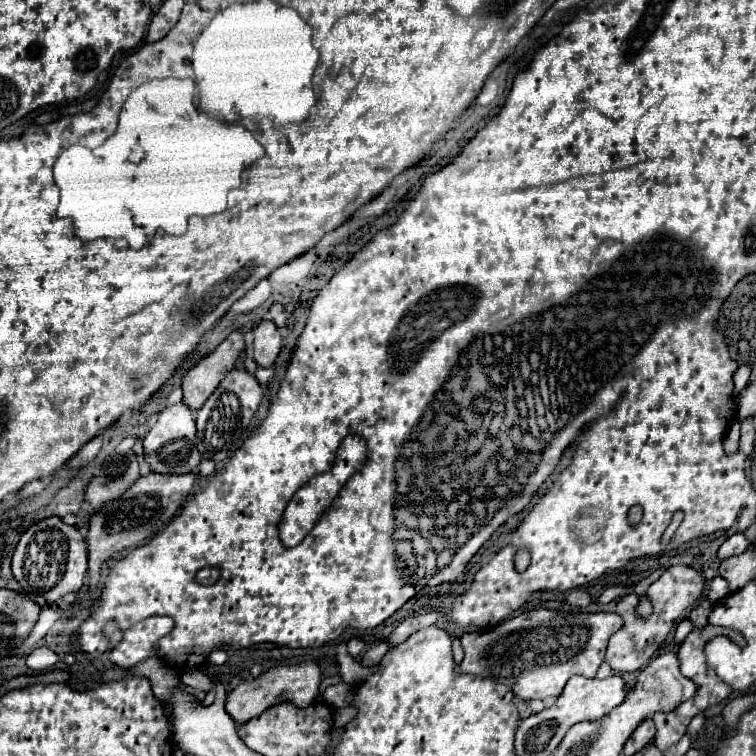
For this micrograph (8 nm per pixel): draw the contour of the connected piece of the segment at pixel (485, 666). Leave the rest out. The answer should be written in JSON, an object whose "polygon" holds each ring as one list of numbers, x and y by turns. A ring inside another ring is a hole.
{"polygon":[[525,611,513,619,505,619,499,627,489,631,465,633,461,637,465,659,461,661,459,671,503,683,523,701,559,697,569,677,595,677,605,659,609,635,619,631,619,625,623,625,623,619,617,613],[483,641,489,643,483,645]]}

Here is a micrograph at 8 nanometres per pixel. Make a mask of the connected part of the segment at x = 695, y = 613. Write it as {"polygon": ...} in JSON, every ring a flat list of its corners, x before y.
{"polygon":[[703,599,703,601,689,613,689,619,693,621,695,627,705,627,705,625,707,625,707,617,709,617,709,613,711,613,711,607,713,607,713,603,711,603,709,599]]}

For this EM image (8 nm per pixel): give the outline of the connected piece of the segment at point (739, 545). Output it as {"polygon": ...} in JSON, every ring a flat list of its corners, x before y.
{"polygon":[[735,533,735,535,731,535,729,539,725,539,725,543,719,547,717,559,723,561,723,559,727,559,727,557,735,557,735,555,743,553,747,547,749,547,747,537,741,535,741,533]]}

